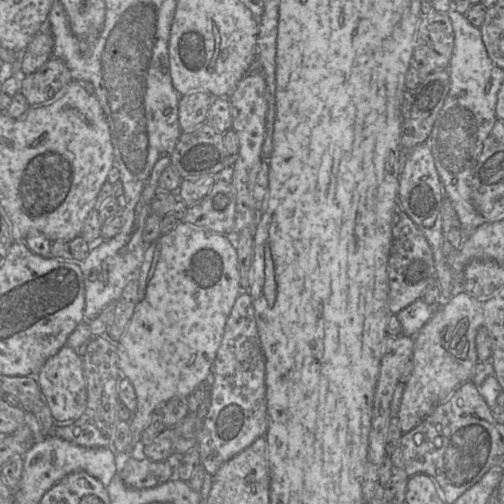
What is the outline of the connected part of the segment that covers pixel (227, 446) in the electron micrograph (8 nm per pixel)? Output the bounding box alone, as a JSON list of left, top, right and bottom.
[197,293,267,475]

